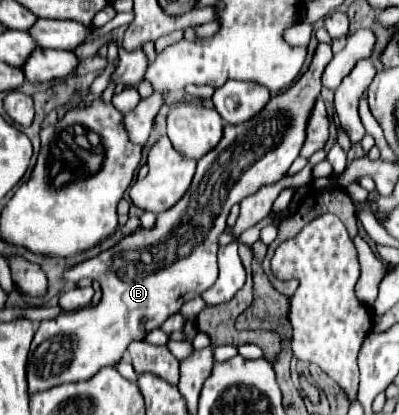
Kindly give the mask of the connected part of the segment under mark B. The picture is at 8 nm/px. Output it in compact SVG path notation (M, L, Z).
M318 43L308 71L288 91L282 91L276 97L272 97L268 105L250 121L242 125L226 125L220 143L198 161L196 175L184 199L180 199L180 203L176 203L172 209L160 213L156 219L156 227L152 227L152 231L136 231L124 237L112 249L100 253L98 257L88 259L64 272L67 283L76 284L85 278L98 281L102 285L102 299L98 305L90 305L72 313L60 313L58 317L42 321L38 325L38 331L30 347L30 365L28 365L30 393L44 391L62 383L88 381L100 369L118 365L118 361L122 359L124 351L132 341L144 341L146 333L158 329L170 315L178 313L186 301L200 297L204 291L208 291L208 287L212 287L212 283L216 283L218 237L220 233L226 231L226 219L232 205L240 203L248 195L254 195L262 185L272 185L282 177L286 177L290 165L298 159L300 149L304 145L306 121L322 89L320 79L330 59L332 59L332 47L328 43Z

